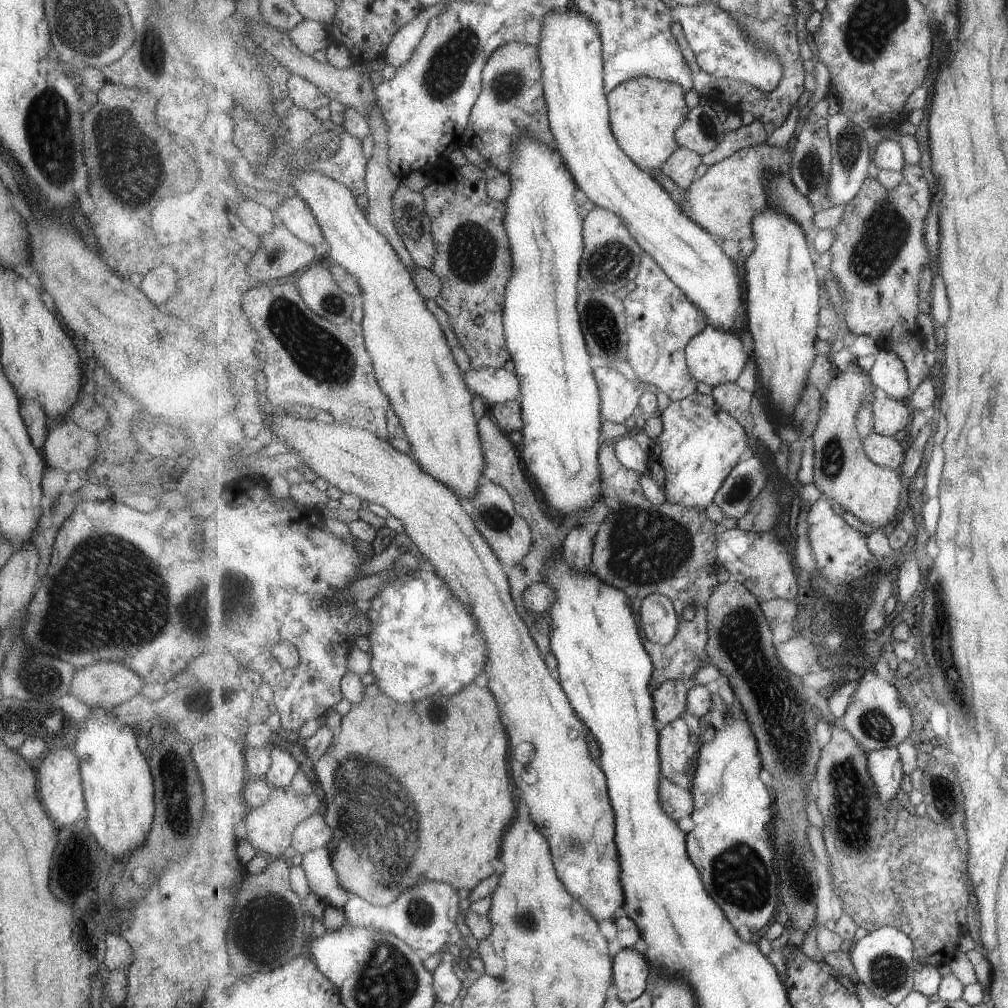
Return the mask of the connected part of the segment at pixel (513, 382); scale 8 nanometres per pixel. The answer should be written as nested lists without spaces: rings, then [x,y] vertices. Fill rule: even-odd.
[[[481,368],[465,373],[467,387],[491,405],[511,402],[521,395],[519,376],[509,370]]]

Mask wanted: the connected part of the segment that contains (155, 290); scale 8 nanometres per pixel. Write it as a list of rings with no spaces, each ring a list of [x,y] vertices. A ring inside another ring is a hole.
[[[160,265],[157,268],[149,270],[143,275],[141,284],[141,292],[149,298],[153,304],[161,304],[167,298],[171,298],[173,294],[177,294],[177,274],[169,265]]]

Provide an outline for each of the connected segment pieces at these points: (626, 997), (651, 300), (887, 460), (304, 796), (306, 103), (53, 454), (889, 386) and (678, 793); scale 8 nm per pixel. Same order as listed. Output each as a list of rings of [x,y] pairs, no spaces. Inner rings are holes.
[[[627,948],[614,953],[613,976],[617,996],[621,1002],[629,1004],[645,993],[647,978],[651,974],[650,962],[635,948]]]
[[[646,251],[635,282],[636,288],[624,299],[630,334],[629,364],[641,382],[655,385],[671,401],[684,400],[695,393],[698,382],[689,370],[686,350],[693,338],[708,328],[708,318]]]
[[[873,432],[869,438],[865,438],[864,446],[869,459],[879,466],[897,470],[899,466],[903,465],[906,453],[904,441]]]
[[[303,770],[297,772],[297,776],[289,786],[273,788],[272,791],[271,798],[264,806],[248,812],[242,828],[242,835],[253,844],[253,848],[270,859],[282,857],[283,852],[292,846],[297,826],[319,811],[319,806],[323,804]]]
[[[299,74],[292,76],[288,88],[295,105],[301,109],[317,110],[317,108],[323,108],[323,106],[329,107],[332,102],[332,99],[324,94],[317,84],[313,84],[311,80],[307,80]]]
[[[65,418],[48,431],[41,454],[49,468],[67,474],[70,471],[86,471],[95,462],[97,446],[95,434],[81,430]]]
[[[882,349],[869,371],[875,387],[882,394],[899,400],[908,401],[912,393],[909,376],[904,360],[888,349]]]
[[[664,776],[661,778],[660,800],[665,814],[669,814],[677,823],[681,818],[692,816],[695,812],[695,802],[691,789],[677,786]]]

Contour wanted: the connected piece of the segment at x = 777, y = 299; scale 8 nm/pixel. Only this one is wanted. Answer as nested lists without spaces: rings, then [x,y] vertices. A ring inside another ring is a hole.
[[[767,206],[753,218],[753,239],[755,252],[746,260],[747,286],[747,328],[754,340],[756,363],[761,374],[761,382],[767,387],[769,398],[777,410],[783,414],[798,415],[802,411],[801,394],[809,383],[809,370],[817,356],[817,328],[821,313],[821,271],[815,266],[816,254],[811,246],[810,235],[792,215]]]

